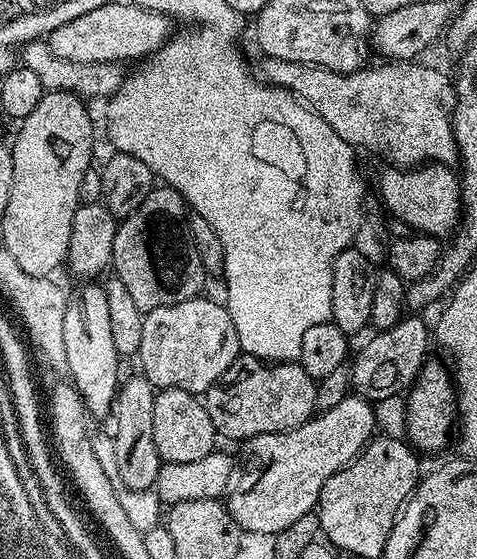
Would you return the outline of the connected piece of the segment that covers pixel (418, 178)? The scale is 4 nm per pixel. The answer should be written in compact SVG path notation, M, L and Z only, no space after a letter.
M436 163L385 168L389 169L382 171L375 189L381 196L381 204L392 216L427 237L445 239L456 230L461 219L461 182L452 168Z

